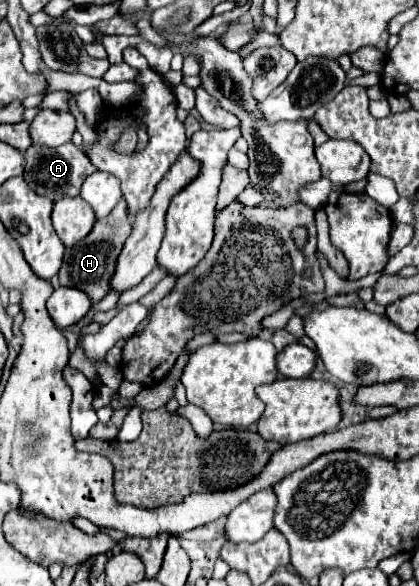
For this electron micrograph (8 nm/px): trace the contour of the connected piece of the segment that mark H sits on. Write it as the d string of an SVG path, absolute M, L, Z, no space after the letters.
M119 200L119 204L111 210L109 216L95 222L91 234L83 242L77 242L75 246L65 250L63 266L59 270L59 284L79 288L93 302L99 302L107 294L107 286L109 286L109 280L111 280L111 270L115 270L115 258L119 256L119 250L123 248L123 242L129 238L129 234L131 234L129 214L127 214L125 202Z

